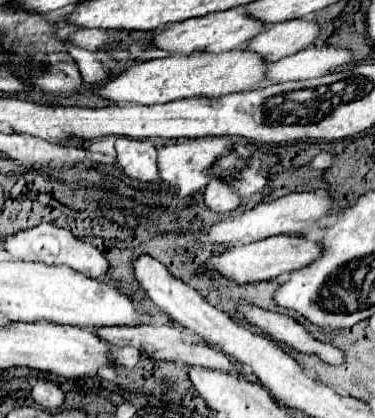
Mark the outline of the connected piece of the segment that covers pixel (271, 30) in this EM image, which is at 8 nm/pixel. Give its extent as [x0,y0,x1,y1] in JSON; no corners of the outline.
[242,19,320,63]

